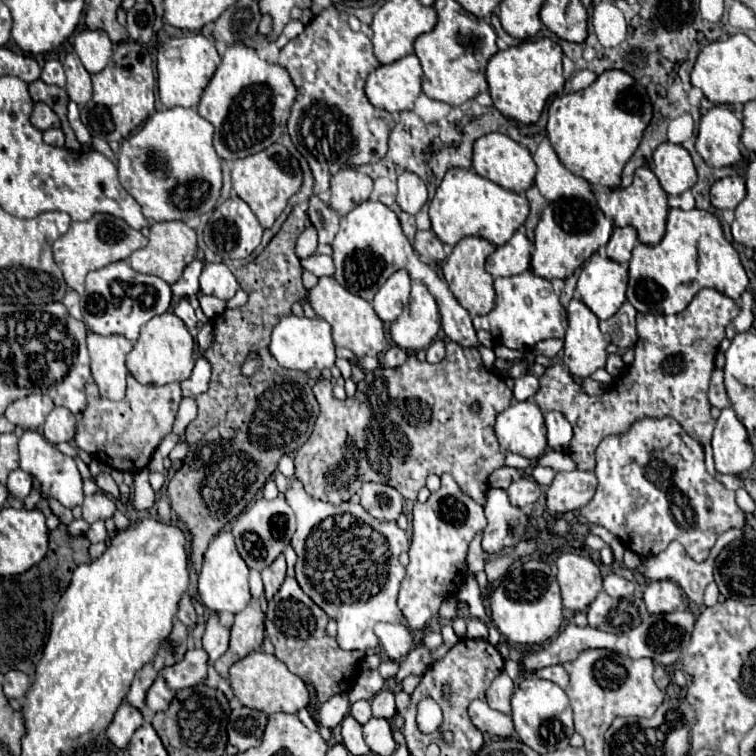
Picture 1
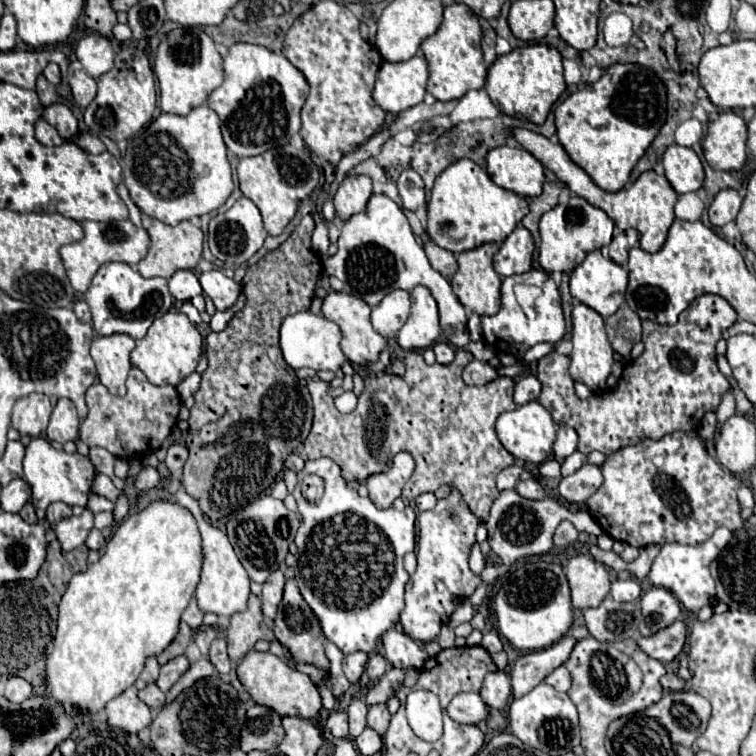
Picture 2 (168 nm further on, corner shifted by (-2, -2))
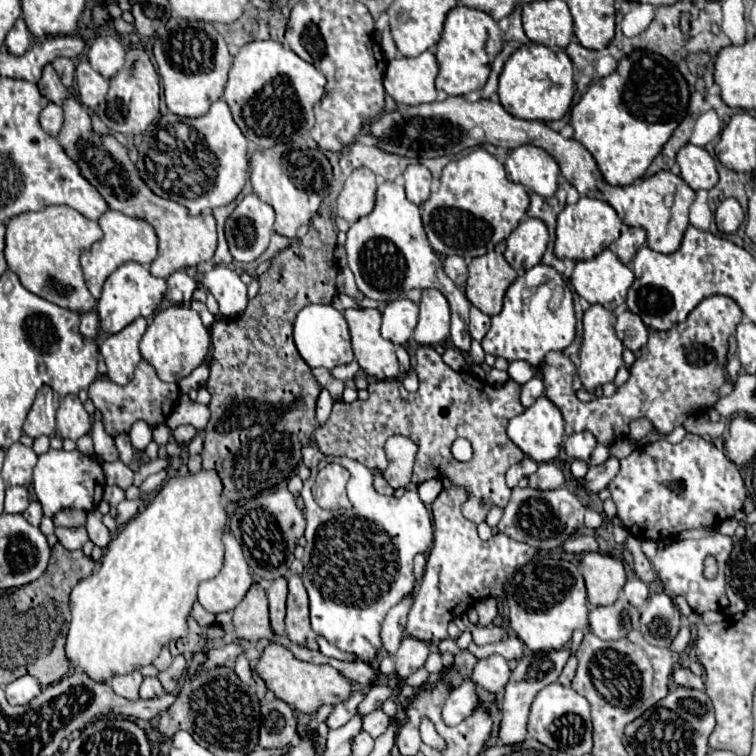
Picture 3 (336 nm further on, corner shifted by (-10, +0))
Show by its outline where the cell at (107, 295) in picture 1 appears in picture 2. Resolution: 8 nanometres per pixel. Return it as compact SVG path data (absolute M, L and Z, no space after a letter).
M105 263L93 277L91 287L85 293L85 301L93 315L93 329L99 335L125 333L133 339L143 339L147 329L157 317L163 317L169 311L169 289L167 279L163 277L141 277L127 263Z

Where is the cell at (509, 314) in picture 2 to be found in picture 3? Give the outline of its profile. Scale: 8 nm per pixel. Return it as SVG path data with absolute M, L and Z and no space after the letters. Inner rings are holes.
M535 265L515 279L515 283L507 289L503 311L491 317L491 327L483 337L481 345L485 353L495 357L505 357L507 361L523 359L537 367L545 353L563 351L575 339L575 311L573 311L573 295L565 285L563 277L549 265ZM525 287L537 287L537 293L531 297L529 305L523 305L521 291Z

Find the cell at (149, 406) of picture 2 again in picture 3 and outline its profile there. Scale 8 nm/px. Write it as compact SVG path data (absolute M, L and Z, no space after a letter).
M141 361L137 365L137 375L127 385L117 385L109 379L99 377L89 387L89 399L93 401L97 411L101 411L103 425L105 425L105 431L109 435L129 433L133 423L137 423L137 421L147 421L151 427L157 427L157 425L165 423L167 417L171 415L171 411L175 409L175 405L179 401L179 395L181 393L179 393L177 383L161 381L147 361Z

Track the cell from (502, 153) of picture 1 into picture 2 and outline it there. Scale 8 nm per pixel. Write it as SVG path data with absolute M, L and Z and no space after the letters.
M497 147L487 153L487 173L493 183L521 197L537 197L543 191L543 165L521 147Z

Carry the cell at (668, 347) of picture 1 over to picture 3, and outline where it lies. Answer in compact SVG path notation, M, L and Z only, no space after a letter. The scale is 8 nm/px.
M715 295L715 297L707 297L707 301L701 301L691 311L691 317L687 317L687 321L673 325L669 331L649 329L649 341L647 341L647 345L641 347L641 355L631 365L631 369L629 369L631 377L627 379L627 383L623 383L613 397L599 397L599 399L593 399L587 403L579 401L573 391L573 369L575 369L573 361L569 357L565 357L561 351L551 351L545 355L543 365L541 365L545 397L559 407L565 421L567 435L577 433L577 431L591 431L593 437L597 439L597 443L611 445L617 439L625 439L629 435L629 423L633 419L641 419L641 417L647 417L653 423L655 431L659 431L661 435L669 435L675 427L683 425L687 417L691 417L695 413L705 413L719 401L717 389L725 383L723 365L727 363L727 339L729 339L729 335L735 333L735 327L741 323L741 317L743 317L743 313L741 313L739 305L735 305L735 301L731 301L731 297Z

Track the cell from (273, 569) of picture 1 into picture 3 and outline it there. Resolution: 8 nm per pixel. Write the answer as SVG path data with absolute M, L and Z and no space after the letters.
M277 577L269 591L269 611L271 611L271 627L275 629L275 633L283 635L285 633L285 601L287 601L287 579L285 577Z

